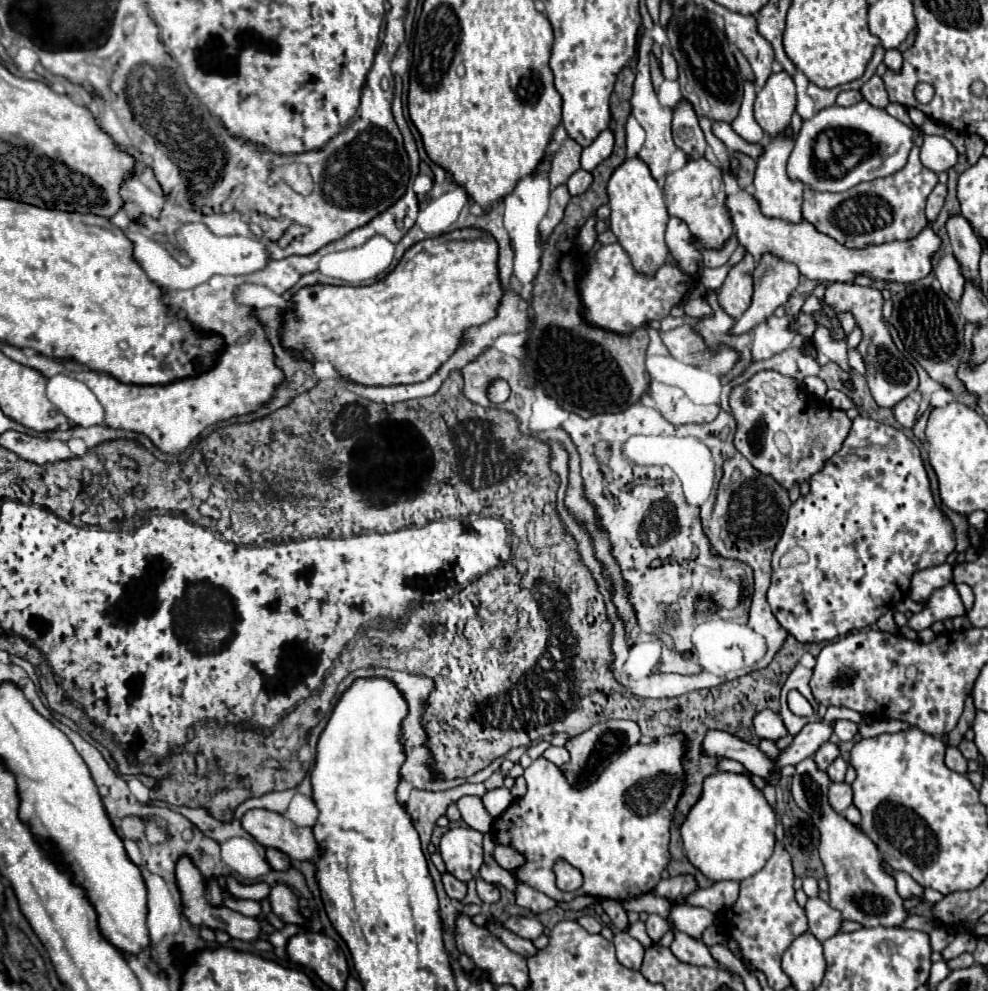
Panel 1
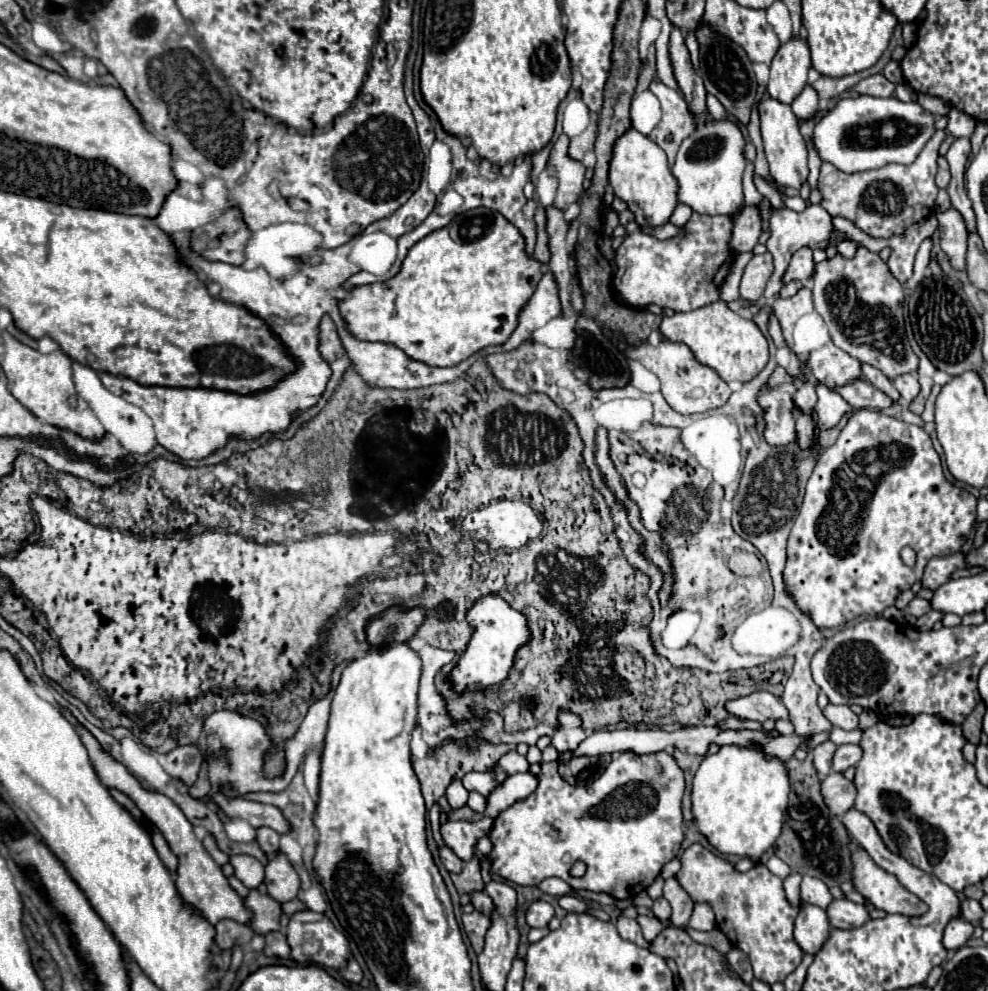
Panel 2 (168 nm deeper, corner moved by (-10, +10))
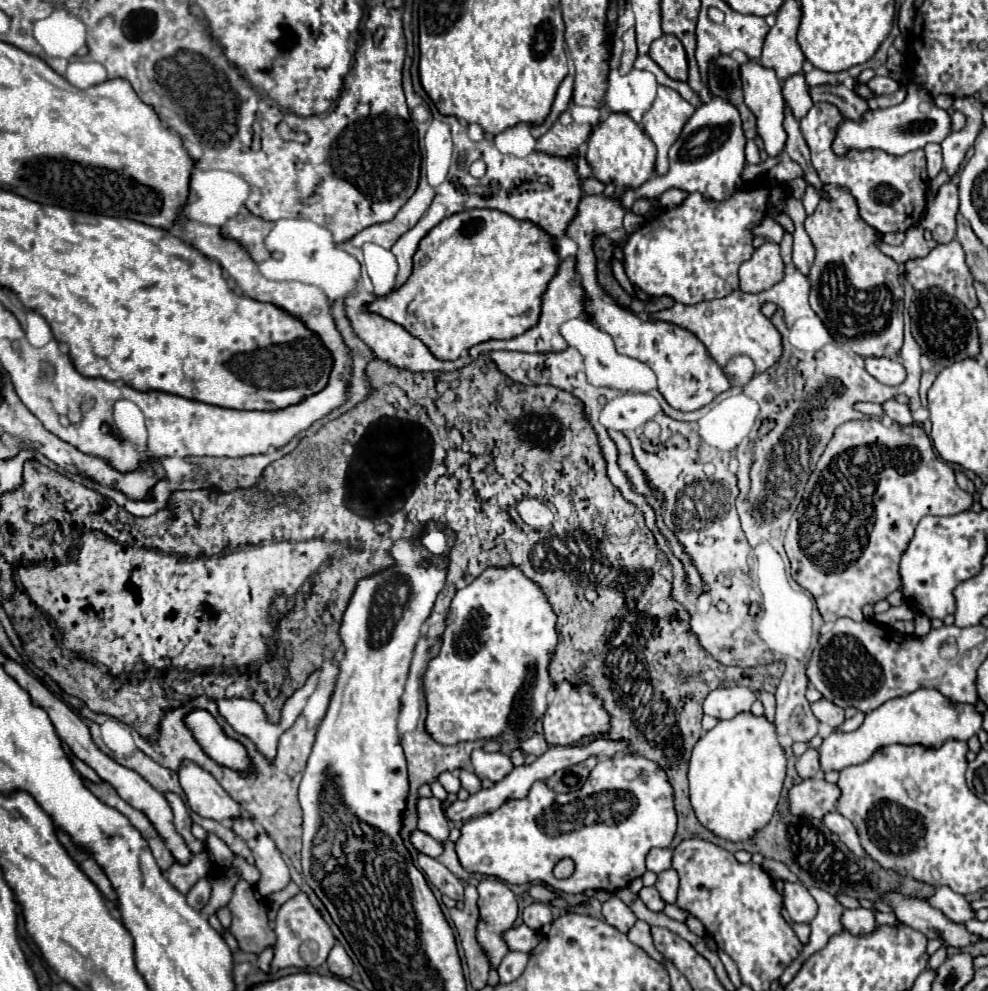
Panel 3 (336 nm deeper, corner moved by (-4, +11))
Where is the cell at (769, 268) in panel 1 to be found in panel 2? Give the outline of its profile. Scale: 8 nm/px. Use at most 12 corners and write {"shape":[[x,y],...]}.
{"shape":[[802,247],[792,255],[784,283],[806,281],[814,273],[812,251]]}

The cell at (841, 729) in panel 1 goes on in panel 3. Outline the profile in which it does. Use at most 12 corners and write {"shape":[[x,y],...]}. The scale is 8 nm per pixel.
{"shape":[[826,698],[814,702],[812,712],[820,722],[838,728],[844,708]]}

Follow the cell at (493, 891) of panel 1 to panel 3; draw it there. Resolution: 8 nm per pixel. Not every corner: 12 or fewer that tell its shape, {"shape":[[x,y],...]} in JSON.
{"shape":[[500,880],[478,884],[476,938],[490,966],[510,952],[502,936],[518,916]]}

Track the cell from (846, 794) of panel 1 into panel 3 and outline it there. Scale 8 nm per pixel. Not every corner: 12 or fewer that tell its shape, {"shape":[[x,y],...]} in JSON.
{"shape":[[802,780],[790,790],[792,814],[822,818],[836,810],[838,784]]}

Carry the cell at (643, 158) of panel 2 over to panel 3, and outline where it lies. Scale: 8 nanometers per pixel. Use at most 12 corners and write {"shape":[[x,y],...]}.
{"shape":[[626,114],[592,130],[586,160],[602,184],[636,190],[656,146]]}

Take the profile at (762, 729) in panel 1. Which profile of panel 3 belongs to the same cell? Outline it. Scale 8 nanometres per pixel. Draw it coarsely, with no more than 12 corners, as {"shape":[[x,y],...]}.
{"shape":[[744,686],[712,690],[704,714],[728,720],[750,712],[758,694]]}

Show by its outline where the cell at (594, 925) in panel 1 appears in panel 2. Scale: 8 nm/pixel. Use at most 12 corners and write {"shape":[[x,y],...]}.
{"shape":[[562,895],[558,903],[564,911],[584,913],[586,903],[574,895]]}

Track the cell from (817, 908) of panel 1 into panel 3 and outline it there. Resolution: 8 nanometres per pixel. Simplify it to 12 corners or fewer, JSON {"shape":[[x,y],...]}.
{"shape":[[846,908],[842,926],[852,934],[868,934],[876,928],[874,912]]}

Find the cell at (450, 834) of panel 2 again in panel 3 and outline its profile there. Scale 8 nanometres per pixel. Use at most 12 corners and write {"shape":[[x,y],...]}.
{"shape":[[420,798],[418,828],[440,844],[450,826],[438,798]]}

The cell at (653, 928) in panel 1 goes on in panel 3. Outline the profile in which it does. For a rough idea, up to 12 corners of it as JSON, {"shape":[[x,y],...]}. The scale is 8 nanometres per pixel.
{"shape":[[642,888],[638,898],[652,912],[664,910],[664,900],[658,890]]}

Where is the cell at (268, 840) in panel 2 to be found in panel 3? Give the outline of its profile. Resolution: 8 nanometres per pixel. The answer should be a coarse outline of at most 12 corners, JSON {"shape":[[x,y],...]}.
{"shape":[[236,818],[232,830],[244,840],[254,840],[258,830],[250,818]]}

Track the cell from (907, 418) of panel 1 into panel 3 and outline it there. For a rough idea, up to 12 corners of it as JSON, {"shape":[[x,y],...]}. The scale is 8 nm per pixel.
{"shape":[[866,358],[864,368],[886,386],[900,386],[906,370],[898,360]]}

